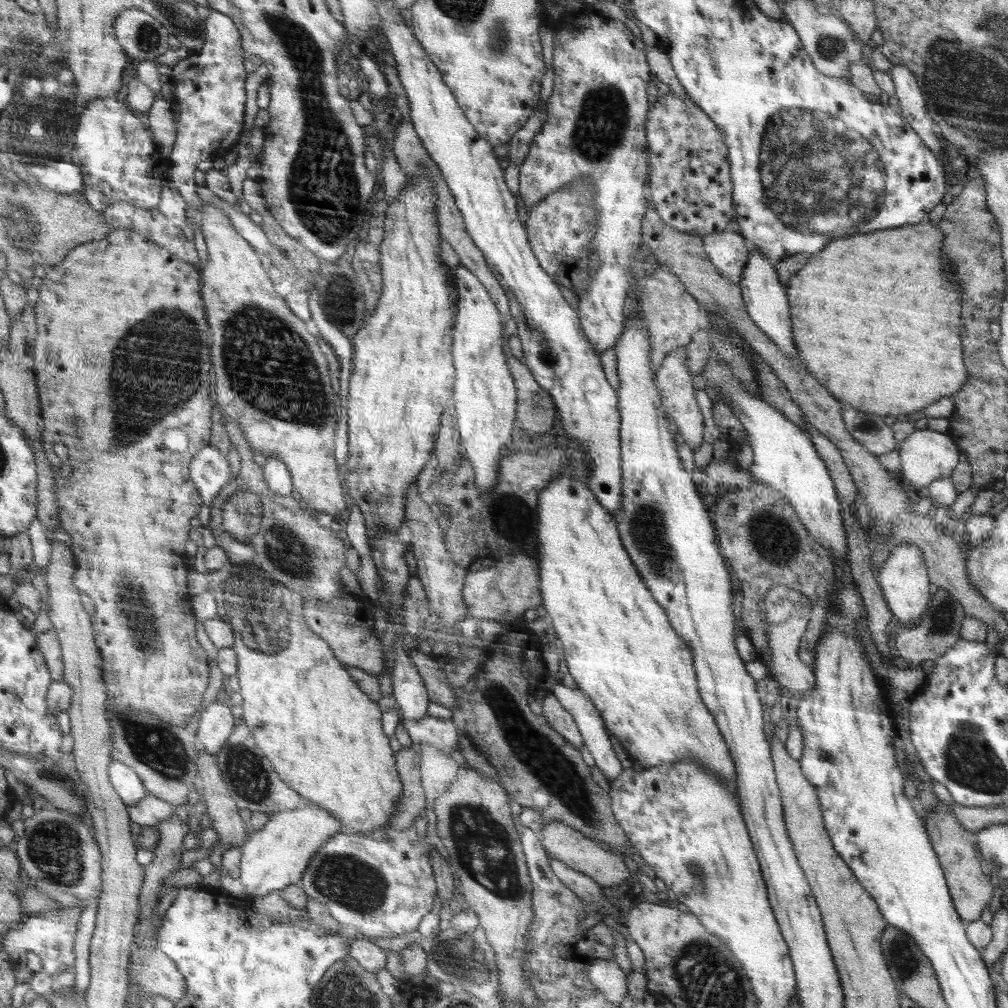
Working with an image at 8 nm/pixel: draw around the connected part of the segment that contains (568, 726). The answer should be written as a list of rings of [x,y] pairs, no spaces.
[[[550,692],[543,695],[542,716],[548,720],[549,725],[561,733],[570,744],[577,749],[584,748],[583,738],[573,716],[558,702]]]

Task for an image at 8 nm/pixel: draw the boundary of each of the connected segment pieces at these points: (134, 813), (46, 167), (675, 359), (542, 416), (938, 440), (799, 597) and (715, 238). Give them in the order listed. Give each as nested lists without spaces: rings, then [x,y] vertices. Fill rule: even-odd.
[[[150,793],[144,801],[130,809],[130,814],[133,823],[155,826],[176,816],[175,810],[176,805]]]
[[[62,159],[56,164],[30,164],[30,172],[42,182],[42,186],[62,193],[84,191],[84,171],[73,159]]]
[[[686,348],[674,351],[666,356],[666,360],[655,371],[657,389],[661,393],[662,404],[669,423],[674,425],[674,430],[678,432],[680,439],[694,450],[704,442],[704,418],[698,410],[696,398],[694,398],[694,386],[692,386],[692,376],[688,364],[688,353]]]
[[[508,357],[509,369],[518,387],[518,426],[521,437],[530,436],[538,442],[536,434],[545,434],[552,429],[553,421],[559,418],[556,401],[533,376],[531,369],[517,357]]]
[[[924,429],[913,430],[900,444],[901,468],[897,476],[911,485],[916,491],[925,491],[934,480],[950,477],[954,466],[958,464],[956,443],[948,440],[946,433]]]
[[[784,585],[772,587],[766,599],[765,619],[766,624],[769,624],[769,649],[773,652],[773,659],[770,659],[765,666],[769,676],[798,696],[815,687],[813,667],[804,664],[797,653],[810,615],[810,601],[801,592]]]
[[[737,229],[712,233],[703,237],[703,249],[718,274],[739,283],[750,256],[748,241]]]

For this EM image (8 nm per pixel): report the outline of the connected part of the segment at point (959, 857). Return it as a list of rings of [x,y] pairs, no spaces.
[[[940,802],[937,807],[933,808],[933,811],[926,820],[926,829],[929,839],[934,844],[933,848],[936,850],[938,860],[942,863],[941,868],[944,870],[945,879],[949,881],[949,892],[963,919],[968,922],[978,920],[984,908],[988,906],[988,902],[992,900],[992,896],[996,896],[994,886],[990,884],[988,876],[984,876],[983,866],[980,866],[974,854],[974,846],[966,840],[964,836],[966,830],[958,824],[952,810]]]

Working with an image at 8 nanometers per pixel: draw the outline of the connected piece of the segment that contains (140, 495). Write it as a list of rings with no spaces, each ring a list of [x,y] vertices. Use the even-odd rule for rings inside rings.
[[[124,228],[113,231],[106,240],[83,244],[80,247],[75,248],[59,265],[53,265],[47,269],[47,276],[44,279],[44,284],[39,288],[39,290],[41,292],[41,299],[36,304],[39,336],[37,339],[34,361],[37,367],[38,386],[41,393],[43,417],[46,422],[46,430],[44,432],[46,440],[45,449],[46,452],[48,452],[49,459],[53,461],[54,468],[57,469],[57,488],[59,488],[57,490],[57,495],[61,504],[61,524],[63,524],[63,528],[71,535],[71,547],[73,548],[78,560],[78,570],[76,576],[74,577],[74,584],[77,584],[77,587],[80,588],[83,593],[89,595],[96,604],[96,613],[93,616],[93,623],[95,624],[95,632],[97,633],[97,643],[101,645],[101,651],[105,657],[104,669],[105,679],[109,685],[109,698],[112,699],[112,703],[115,701],[118,707],[153,712],[154,714],[161,716],[163,719],[165,718],[174,726],[186,728],[189,726],[190,722],[192,722],[192,718],[194,718],[194,714],[198,712],[198,708],[201,708],[200,704],[204,702],[204,696],[206,696],[208,686],[210,686],[210,658],[208,658],[206,648],[198,642],[198,634],[196,634],[196,626],[198,626],[198,621],[201,619],[195,612],[195,597],[191,592],[188,592],[188,576],[190,576],[191,571],[188,570],[188,560],[192,560],[192,557],[188,556],[188,546],[191,541],[190,534],[192,534],[192,520],[200,514],[202,506],[204,506],[205,503],[208,503],[202,496],[195,480],[192,478],[191,460],[194,460],[194,457],[205,446],[210,445],[212,442],[212,412],[214,412],[214,404],[212,404],[212,402],[210,402],[210,412],[208,412],[208,408],[204,410],[204,406],[202,406],[202,404],[204,404],[204,400],[208,398],[208,388],[212,388],[212,370],[214,370],[212,368],[212,342],[214,342],[214,334],[212,334],[213,328],[211,327],[210,322],[208,322],[209,316],[206,316],[207,307],[206,304],[204,304],[204,298],[202,298],[202,272],[200,272],[196,266],[192,266],[190,261],[184,262],[182,257],[170,252],[170,249],[164,248],[161,244],[150,240],[144,234],[140,234],[135,230]],[[198,394],[202,394],[202,396],[200,396],[202,400],[200,400],[200,402],[194,402],[194,398],[196,398]],[[192,404],[200,404],[200,408],[202,408],[198,414],[194,414],[194,418],[186,418],[186,420],[172,420],[172,418],[170,418],[170,420],[168,420],[168,416],[172,416],[172,414],[176,416],[176,414],[184,412],[186,408],[192,408]],[[58,444],[64,444],[64,446],[69,448],[68,460],[66,460],[66,458],[60,458],[58,457],[58,454],[56,454],[56,446],[58,446]]]

